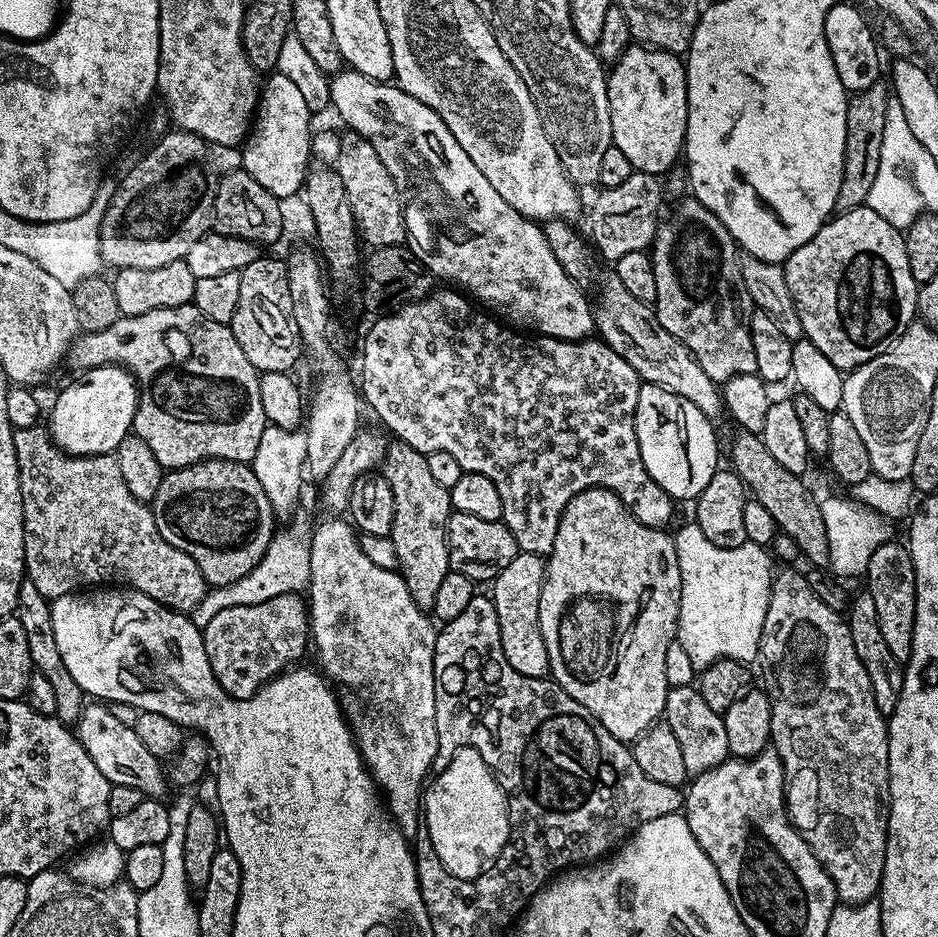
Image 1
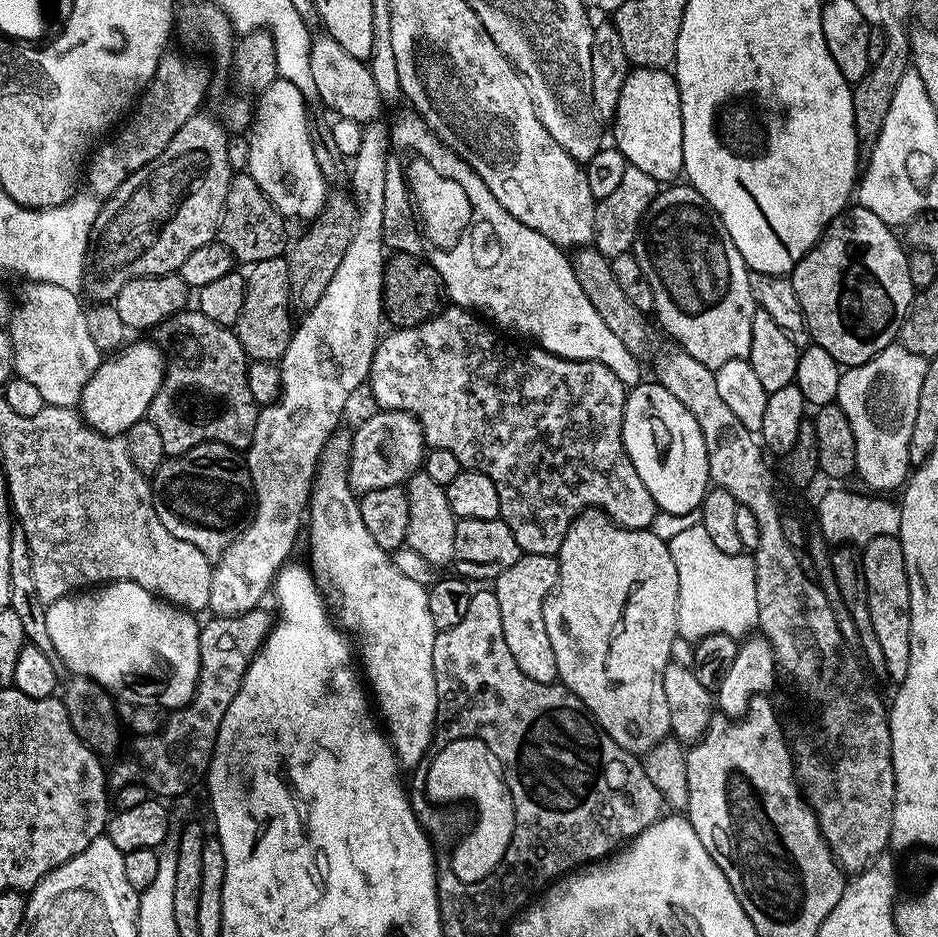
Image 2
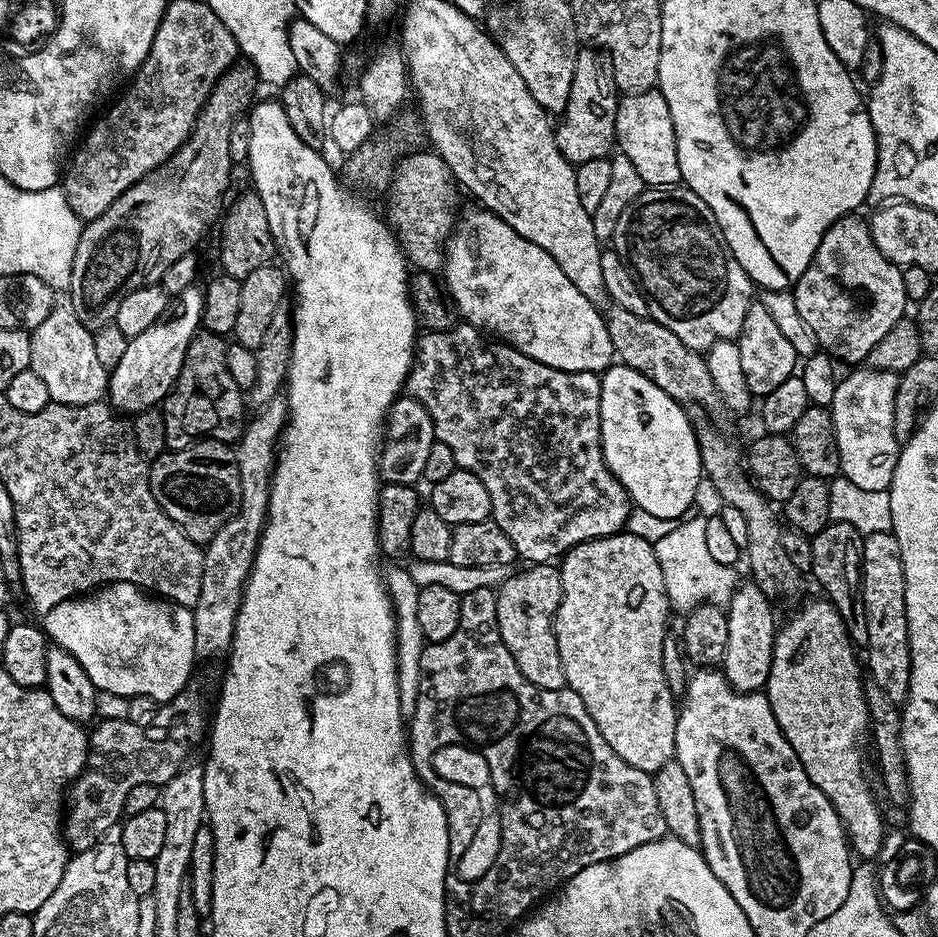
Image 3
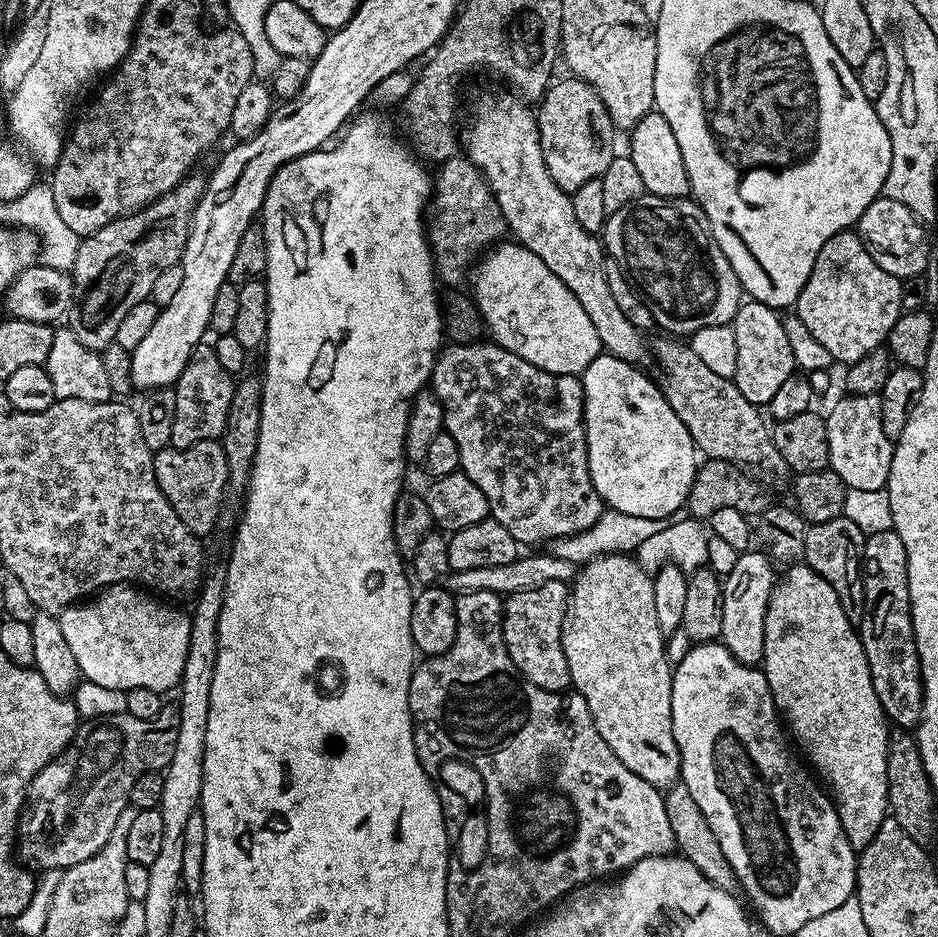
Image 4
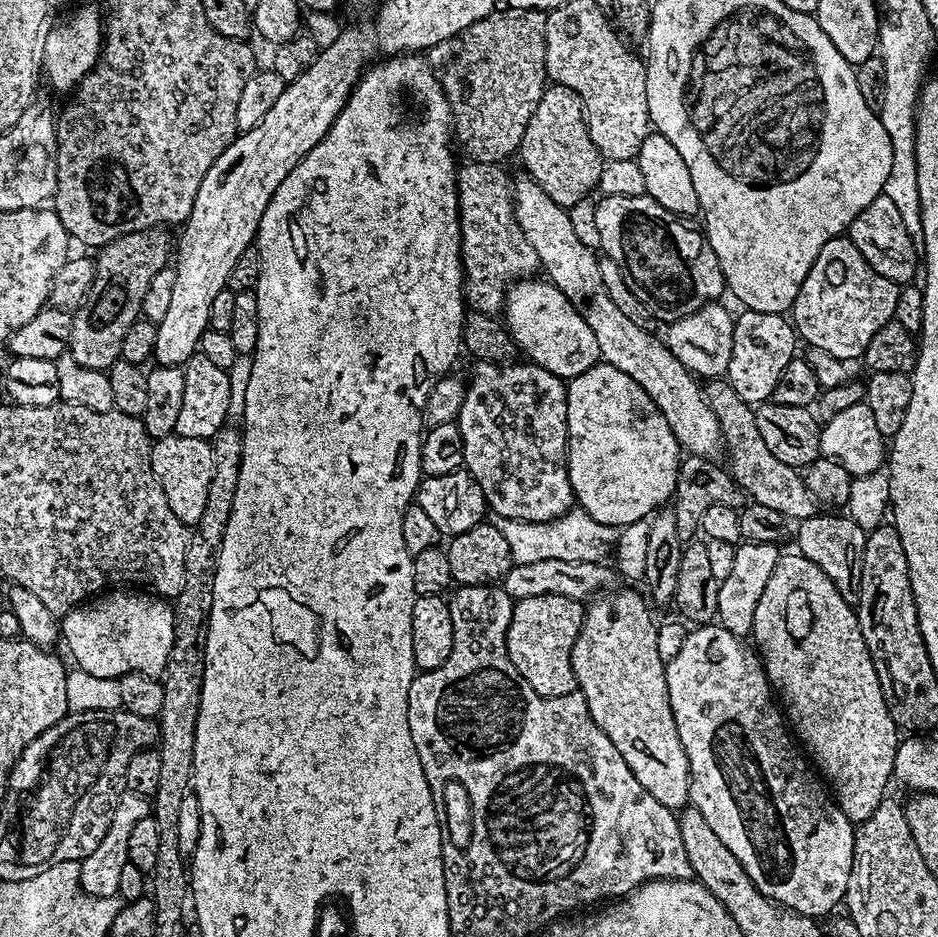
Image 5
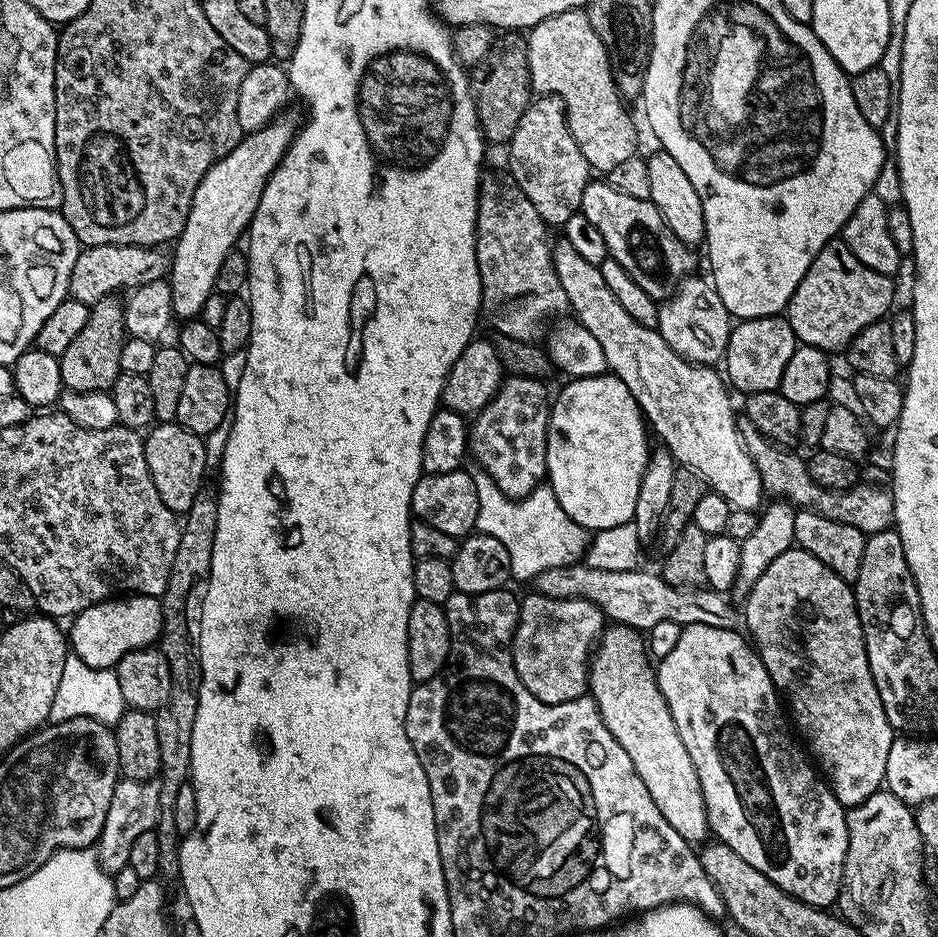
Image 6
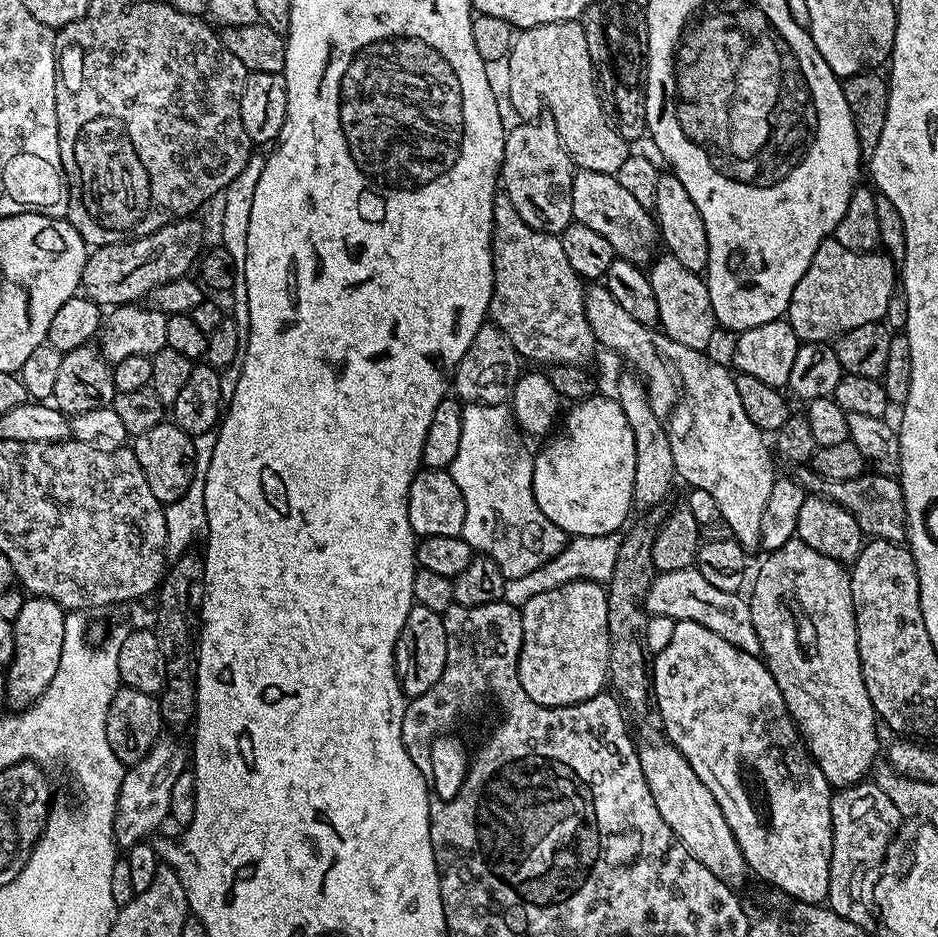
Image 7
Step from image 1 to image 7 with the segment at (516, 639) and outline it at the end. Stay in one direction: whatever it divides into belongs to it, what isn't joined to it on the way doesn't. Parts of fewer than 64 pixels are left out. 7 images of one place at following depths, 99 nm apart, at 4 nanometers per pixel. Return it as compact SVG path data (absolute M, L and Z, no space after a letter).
M575 580L566 582L566 586L554 586L554 590L546 590L546 594L534 594L530 602L526 602L520 609L522 618L522 646L520 657L516 663L518 670L518 682L522 682L522 690L547 708L565 708L571 704L581 704L590 698L594 698L599 692L605 691L608 680L608 655L610 654L610 642L608 641L608 593L604 584L596 584L593 580Z

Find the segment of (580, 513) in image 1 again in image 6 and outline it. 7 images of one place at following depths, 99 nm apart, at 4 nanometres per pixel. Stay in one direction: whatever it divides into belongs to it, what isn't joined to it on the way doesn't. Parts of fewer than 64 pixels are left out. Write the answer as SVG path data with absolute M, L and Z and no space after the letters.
M615 622L605 627L588 665L588 692L598 706L602 722L606 722L606 730L610 730L618 746L622 746L622 750L630 754L630 762L634 762L638 778L646 782L646 790L650 790L654 806L662 810L662 818L666 818L666 822L670 822L670 826L674 826L674 830L678 830L678 834L682 834L682 838L689 844L703 845L709 839L710 829L702 786L698 782L694 762L686 746L682 746L682 737L678 734L678 726L674 726L670 706L656 681L656 668L650 659L645 637L637 629Z

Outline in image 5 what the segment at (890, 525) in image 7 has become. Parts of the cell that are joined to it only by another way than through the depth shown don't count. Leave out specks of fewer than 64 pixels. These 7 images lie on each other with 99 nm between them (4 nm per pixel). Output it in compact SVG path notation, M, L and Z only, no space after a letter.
M724 378L709 379L706 395L710 410L714 410L720 423L722 448L726 456L728 452L727 467L736 479L737 486L744 490L745 497L751 503L761 503L762 506L776 510L788 522L799 522L817 515L816 499L814 494L810 494L810 490L806 490L803 475L797 469L786 466L786 462L774 458L774 454L770 454L766 447L766 442L762 442L753 405L738 398L738 394L734 394L734 390Z

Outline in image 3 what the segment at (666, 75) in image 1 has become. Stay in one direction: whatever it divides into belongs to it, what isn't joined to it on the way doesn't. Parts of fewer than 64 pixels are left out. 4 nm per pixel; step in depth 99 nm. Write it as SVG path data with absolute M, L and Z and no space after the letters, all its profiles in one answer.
M658 90L633 92L617 103L616 144L622 155L634 162L634 170L642 174L645 186L671 188L681 183L674 118L670 118L670 106Z

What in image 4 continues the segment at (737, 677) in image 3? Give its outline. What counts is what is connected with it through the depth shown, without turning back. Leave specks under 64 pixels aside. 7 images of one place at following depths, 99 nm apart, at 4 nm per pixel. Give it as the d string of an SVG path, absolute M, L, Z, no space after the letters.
M749 550L740 553L734 570L723 577L722 630L720 640L734 658L743 664L759 665L764 658L766 638L766 606L770 606L770 594L776 585L777 573L772 573L773 561L764 550Z

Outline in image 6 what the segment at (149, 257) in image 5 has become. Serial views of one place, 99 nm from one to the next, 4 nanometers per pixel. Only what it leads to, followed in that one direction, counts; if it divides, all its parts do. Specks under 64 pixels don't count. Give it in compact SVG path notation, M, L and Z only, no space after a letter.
M110 295L91 305L86 326L82 326L78 338L74 338L59 356L63 387L69 392L108 392L112 389L121 374L120 359L125 339L123 303Z

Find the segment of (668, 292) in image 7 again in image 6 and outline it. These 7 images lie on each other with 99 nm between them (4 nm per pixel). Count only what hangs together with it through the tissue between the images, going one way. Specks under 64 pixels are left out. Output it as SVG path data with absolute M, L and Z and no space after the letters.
M693 274L680 281L675 292L660 304L660 337L682 358L691 364L707 364L716 366L723 361L724 352L728 349L728 339L734 324L730 319L726 306L722 306L722 298L718 298L716 289L707 279L699 280L699 275Z

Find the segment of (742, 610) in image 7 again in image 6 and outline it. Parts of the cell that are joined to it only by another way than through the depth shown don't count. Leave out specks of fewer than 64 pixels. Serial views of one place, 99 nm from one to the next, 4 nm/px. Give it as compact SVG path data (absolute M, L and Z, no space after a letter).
M571 564L565 568L551 568L538 574L535 591L550 598L582 598L594 602L604 611L609 621L625 624L637 630L649 630L658 622L676 622L683 626L701 624L735 629L738 624L738 608L728 601L722 592L714 592L707 586L675 588L664 581L663 575L652 572L619 572L618 570L594 570L587 564Z

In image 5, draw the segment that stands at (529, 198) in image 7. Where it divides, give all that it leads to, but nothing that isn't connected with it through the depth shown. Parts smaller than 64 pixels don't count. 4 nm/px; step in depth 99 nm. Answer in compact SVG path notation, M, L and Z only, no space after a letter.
M564 84L545 87L538 110L534 110L530 122L526 122L518 160L524 163L523 171L563 208L570 209L574 202L587 200L593 195L592 191L597 191L606 161L590 138L584 104L578 93Z

